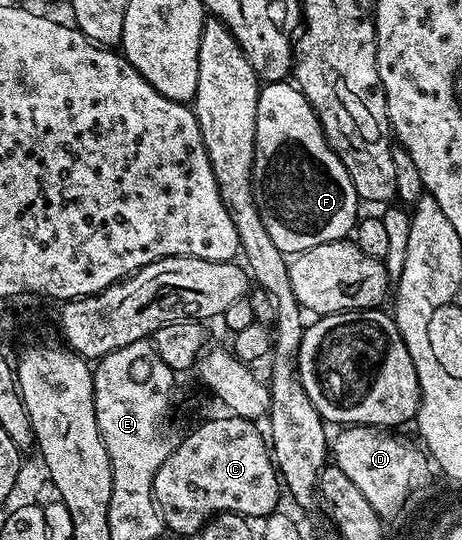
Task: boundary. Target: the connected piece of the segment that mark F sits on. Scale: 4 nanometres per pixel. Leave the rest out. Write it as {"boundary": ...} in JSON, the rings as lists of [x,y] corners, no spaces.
{"boundary":[[[292,81],[267,82],[262,85],[257,119],[255,120],[255,154],[253,156],[253,196],[263,228],[271,236],[275,248],[287,256],[303,254],[319,244],[331,244],[348,239],[358,221],[359,213],[353,207],[355,195],[351,176],[343,168],[343,160],[325,139],[325,133],[307,96]]]}

